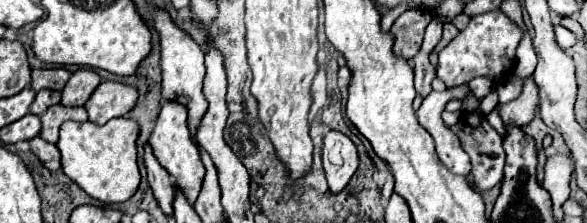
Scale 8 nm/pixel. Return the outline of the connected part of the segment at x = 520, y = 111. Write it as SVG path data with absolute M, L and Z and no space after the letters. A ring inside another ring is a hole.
M528 77L528 79L524 79L524 89L522 89L520 97L510 101L510 103L500 103L496 109L500 113L500 119L502 119L504 127L524 129L532 121L538 105L540 105L538 87L536 87L534 79Z

